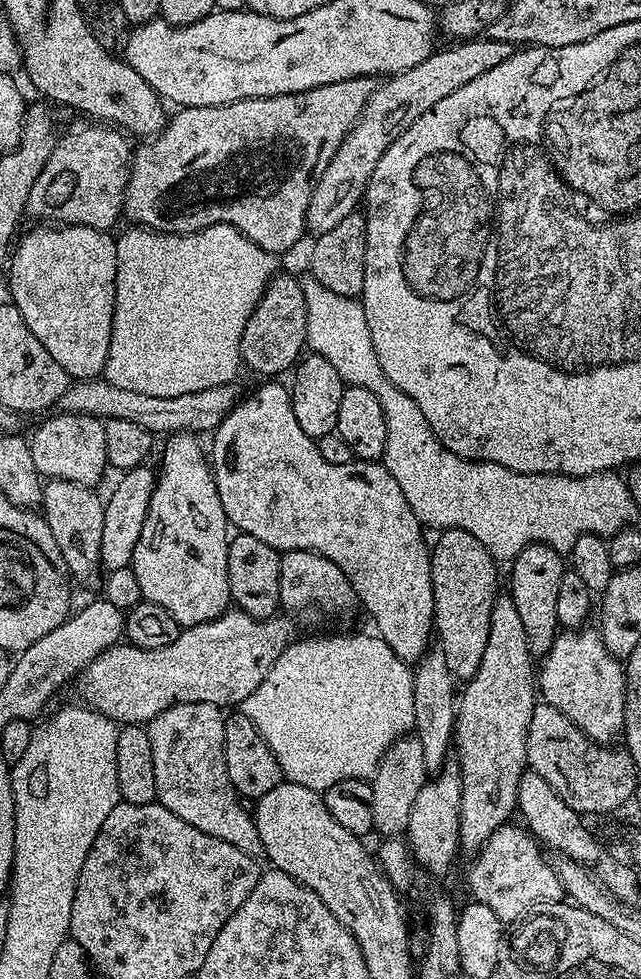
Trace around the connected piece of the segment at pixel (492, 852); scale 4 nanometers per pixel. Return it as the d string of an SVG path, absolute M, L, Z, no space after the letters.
M509 822L494 830L494 834L485 842L483 848L475 853L473 860L476 861L468 868L468 888L472 891L471 899L475 903L490 906L490 910L494 910L494 914L498 914L498 918L505 922L519 921L537 906L554 904L565 899L564 887L558 882L558 874L554 874L549 857L544 857L545 849L523 827L515 828L514 825L515 823Z

